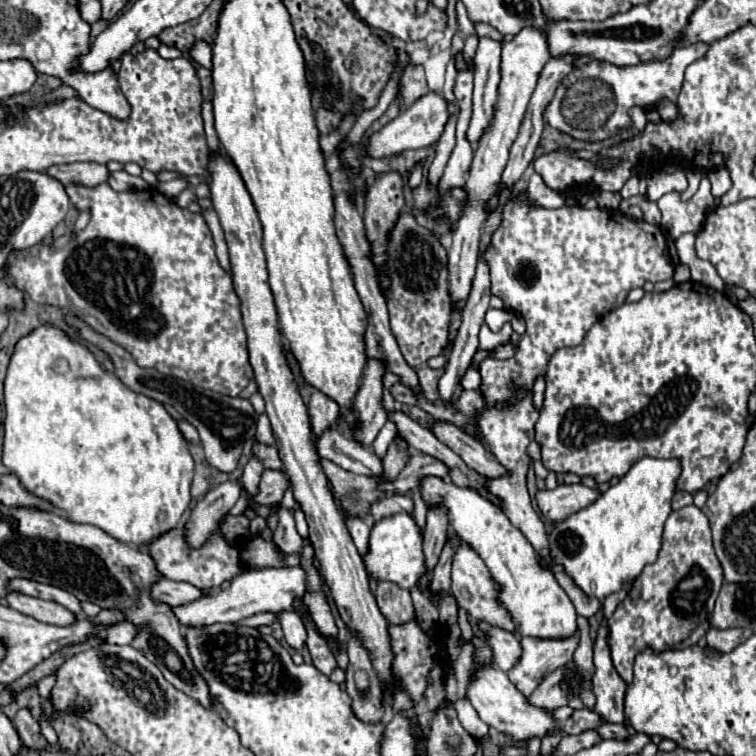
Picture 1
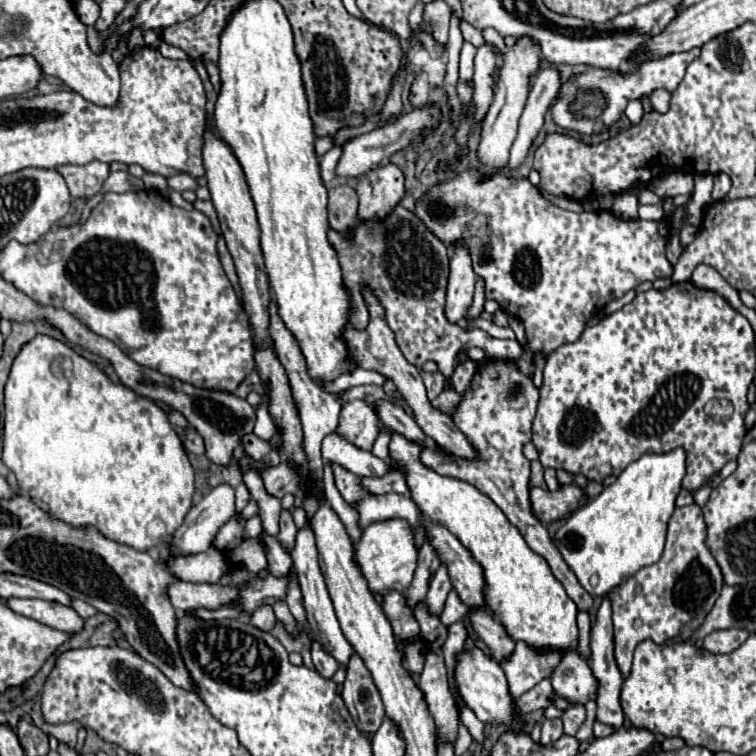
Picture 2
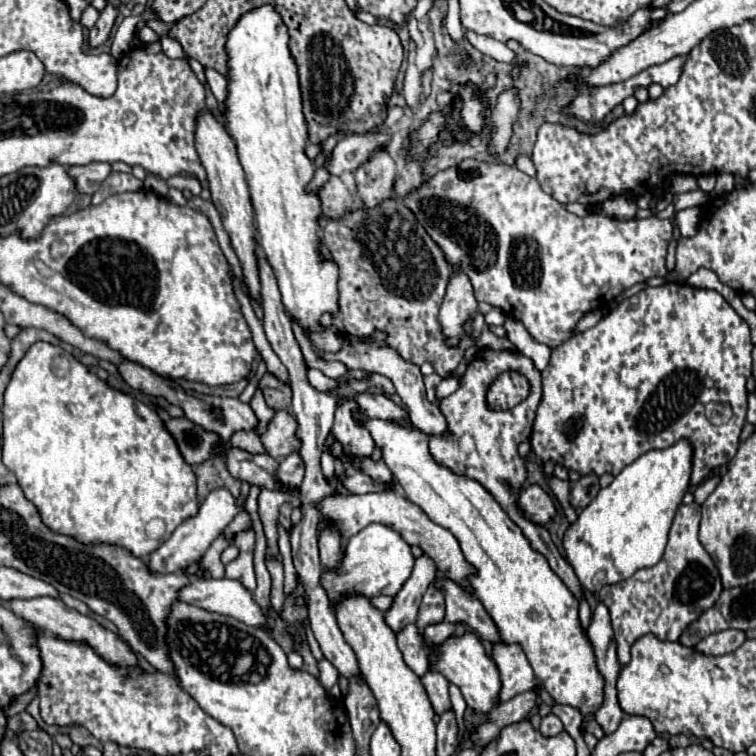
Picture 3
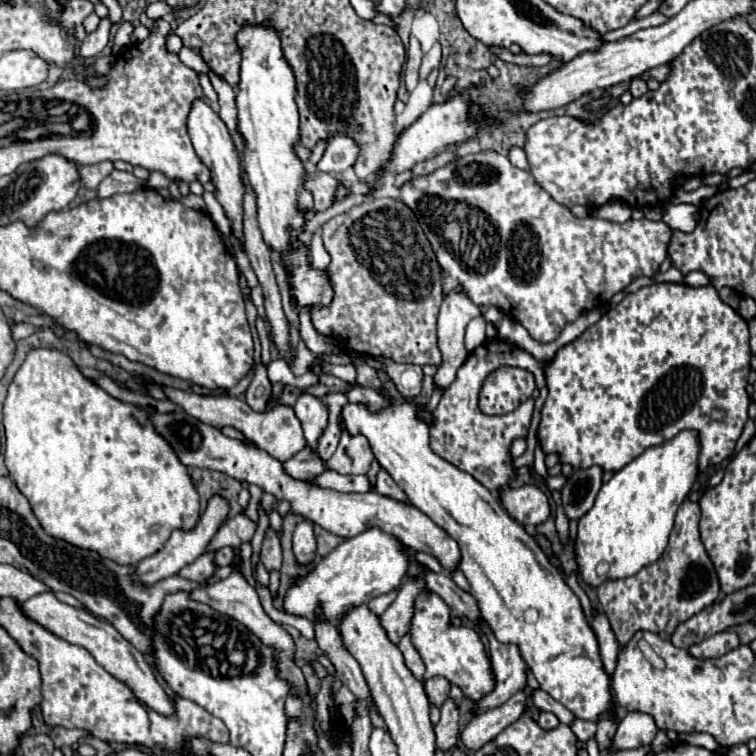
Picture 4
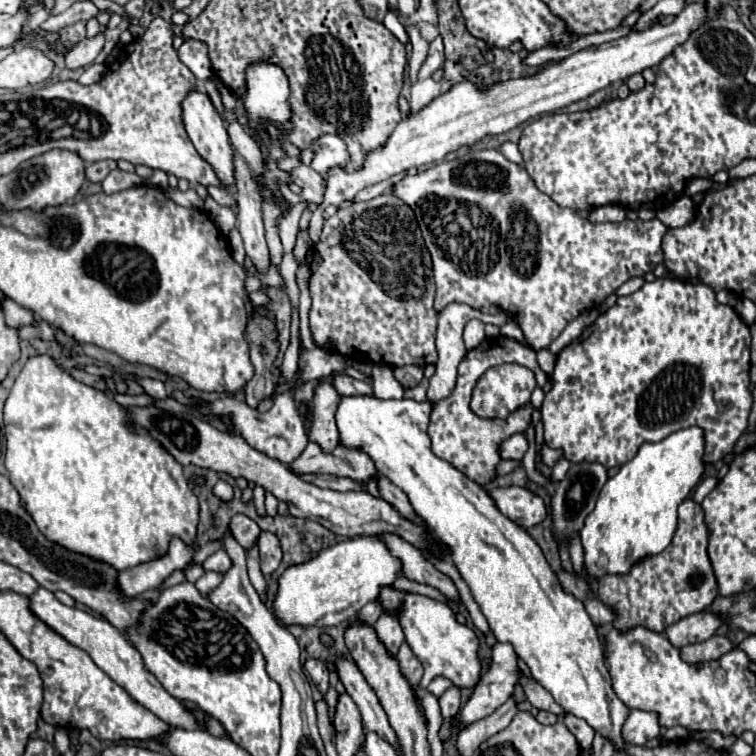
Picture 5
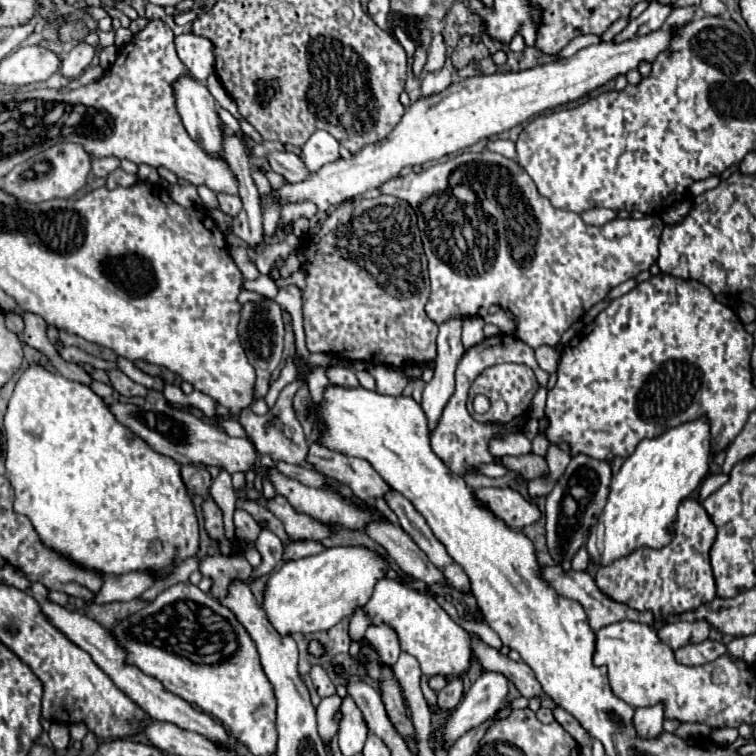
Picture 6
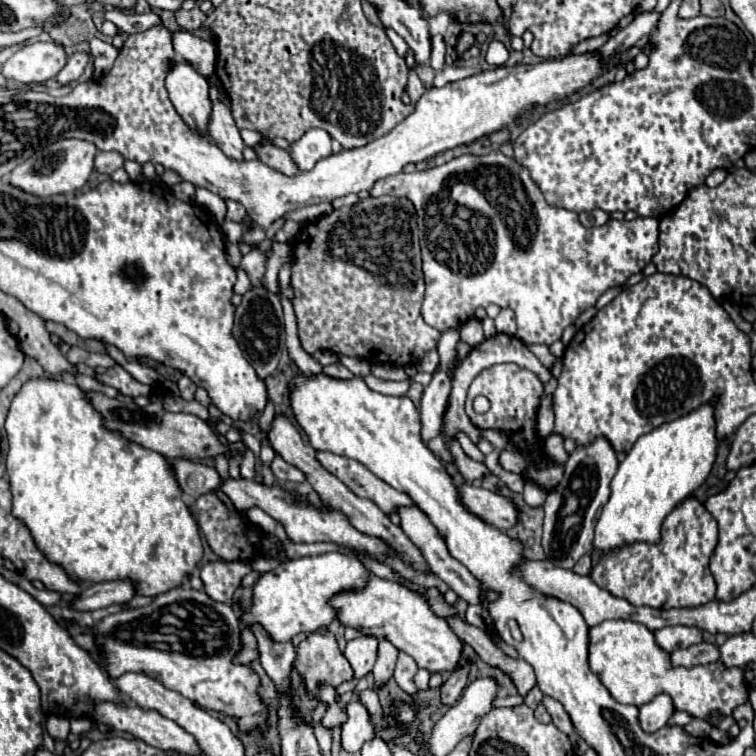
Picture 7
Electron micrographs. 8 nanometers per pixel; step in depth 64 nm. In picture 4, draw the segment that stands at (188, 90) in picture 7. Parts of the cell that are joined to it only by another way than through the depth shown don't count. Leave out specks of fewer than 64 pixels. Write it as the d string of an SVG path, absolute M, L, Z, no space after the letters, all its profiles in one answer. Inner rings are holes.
M196 98L192 102L192 108L190 108L190 114L188 114L188 124L186 126L188 126L188 134L192 138L192 144L194 144L194 150L196 150L198 158L212 172L212 182L216 186L216 198L224 206L228 218L232 220L234 234L240 240L244 240L244 236L242 236L242 196L244 196L244 184L242 184L242 178L240 178L238 152L236 152L236 146L232 142L232 136L230 136L226 124L210 108L210 104L206 102L206 98Z

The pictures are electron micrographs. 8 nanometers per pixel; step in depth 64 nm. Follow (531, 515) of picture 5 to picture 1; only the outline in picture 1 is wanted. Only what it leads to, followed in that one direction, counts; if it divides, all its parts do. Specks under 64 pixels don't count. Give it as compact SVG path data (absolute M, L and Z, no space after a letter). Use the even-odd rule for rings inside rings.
M560 484L556 490L538 490L536 502L542 516L550 522L562 522L570 514L590 506L600 496L598 490L586 488L582 484Z

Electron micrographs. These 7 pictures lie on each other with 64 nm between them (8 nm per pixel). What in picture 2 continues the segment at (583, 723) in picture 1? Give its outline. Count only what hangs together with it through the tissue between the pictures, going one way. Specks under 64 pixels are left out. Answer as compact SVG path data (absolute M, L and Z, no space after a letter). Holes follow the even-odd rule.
M570 706L562 715L563 731L570 736L576 735L576 728L582 725L586 718L586 710L582 706Z

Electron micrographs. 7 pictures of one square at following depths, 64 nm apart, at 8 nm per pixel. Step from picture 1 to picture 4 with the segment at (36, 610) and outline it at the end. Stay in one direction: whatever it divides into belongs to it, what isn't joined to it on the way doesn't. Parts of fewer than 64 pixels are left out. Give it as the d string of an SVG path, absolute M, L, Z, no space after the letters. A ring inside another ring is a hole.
M42 592L36 594L34 598L22 602L22 610L26 612L26 616L38 624L42 624L44 628L48 628L50 632L54 632L58 638L82 646L86 648L92 658L96 658L96 662L110 672L116 680L124 682L126 686L130 686L130 690L134 692L134 696L146 704L148 708L156 710L162 716L172 716L174 714L174 700L168 696L168 692L158 684L152 666L148 664L146 656L140 650L134 650L134 646L130 646L130 642L126 642L126 638L122 638L122 634L118 634L118 630L114 630L114 626L102 618L96 618L94 614L90 614L88 610L82 608L72 608L68 604L62 604L52 592Z

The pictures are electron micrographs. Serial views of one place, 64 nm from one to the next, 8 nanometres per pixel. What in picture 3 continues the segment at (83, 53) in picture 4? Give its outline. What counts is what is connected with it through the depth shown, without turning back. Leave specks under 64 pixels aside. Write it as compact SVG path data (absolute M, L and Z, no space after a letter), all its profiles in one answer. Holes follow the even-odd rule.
M108 4L104 8L104 12L100 14L96 26L90 30L90 36L88 36L88 46L90 48L100 48L108 40L108 34L110 34L110 30L114 26L116 16L118 16L118 10L112 4Z

